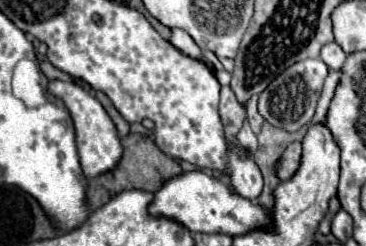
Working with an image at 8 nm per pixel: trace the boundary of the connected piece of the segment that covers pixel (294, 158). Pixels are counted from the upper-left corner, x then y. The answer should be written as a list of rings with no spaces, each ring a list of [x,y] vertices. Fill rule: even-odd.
[[[295,141],[283,153],[283,157],[279,161],[279,179],[281,181],[289,181],[295,175],[295,171],[299,169],[299,165],[301,165],[301,149],[303,149],[301,141]]]

